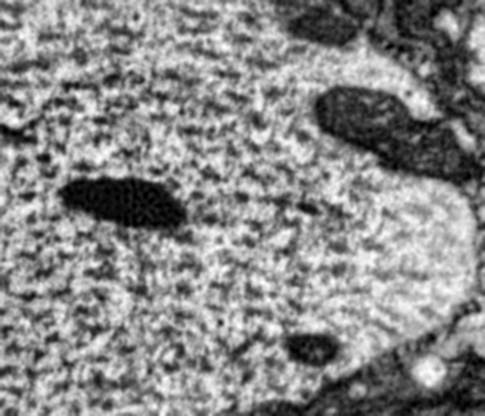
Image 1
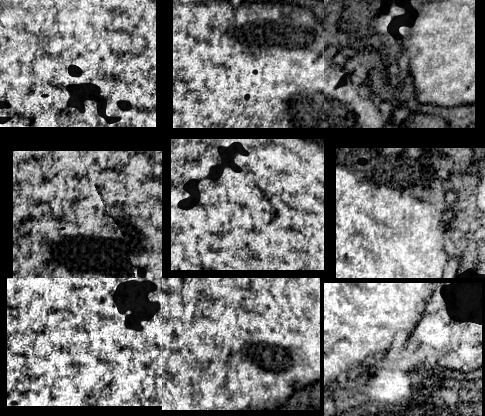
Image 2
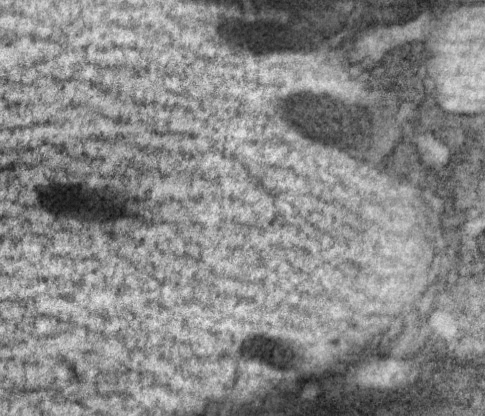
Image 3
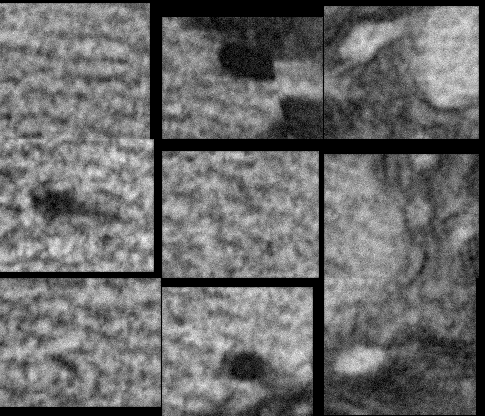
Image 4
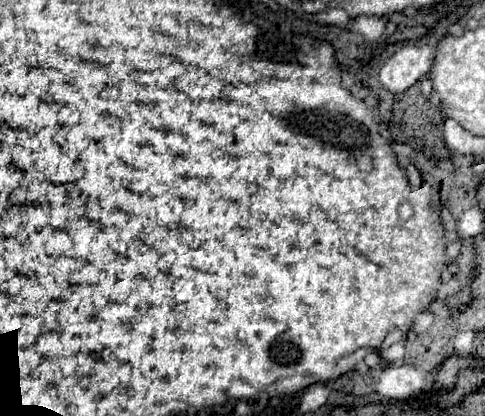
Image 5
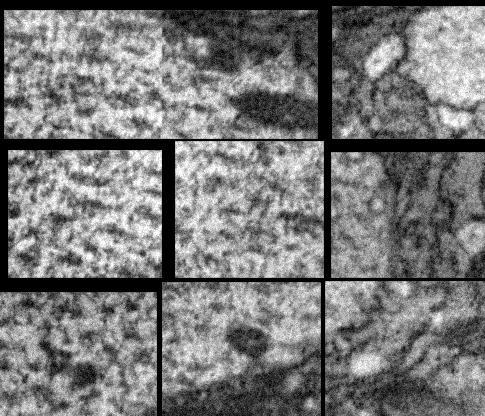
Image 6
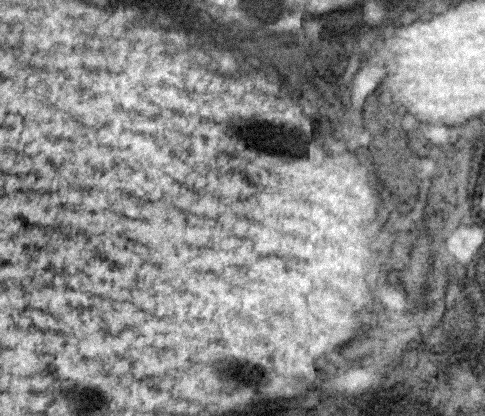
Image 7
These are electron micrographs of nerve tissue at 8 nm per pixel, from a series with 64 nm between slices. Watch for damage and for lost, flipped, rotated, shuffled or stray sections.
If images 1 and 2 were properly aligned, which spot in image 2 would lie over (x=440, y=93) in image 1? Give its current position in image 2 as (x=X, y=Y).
(x=395, y=94)

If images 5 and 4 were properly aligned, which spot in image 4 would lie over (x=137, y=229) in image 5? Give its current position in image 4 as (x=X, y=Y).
(x=106, y=229)

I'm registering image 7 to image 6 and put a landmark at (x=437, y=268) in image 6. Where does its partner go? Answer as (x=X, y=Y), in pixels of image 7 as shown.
(x=429, y=277)

